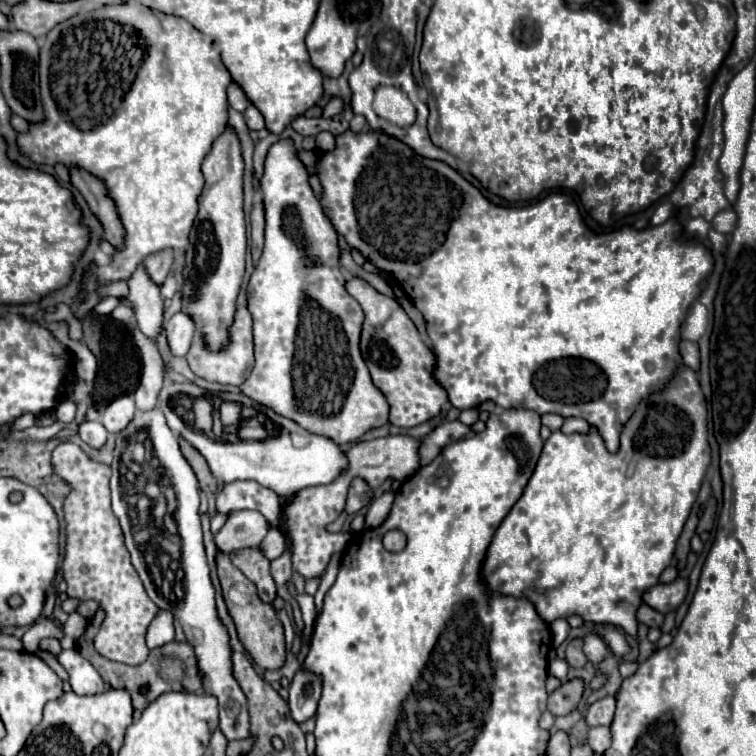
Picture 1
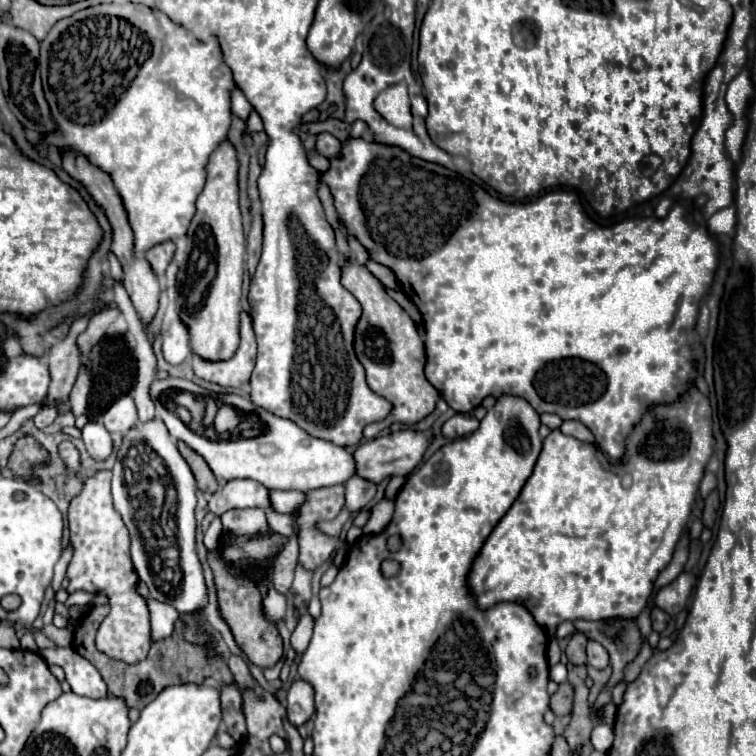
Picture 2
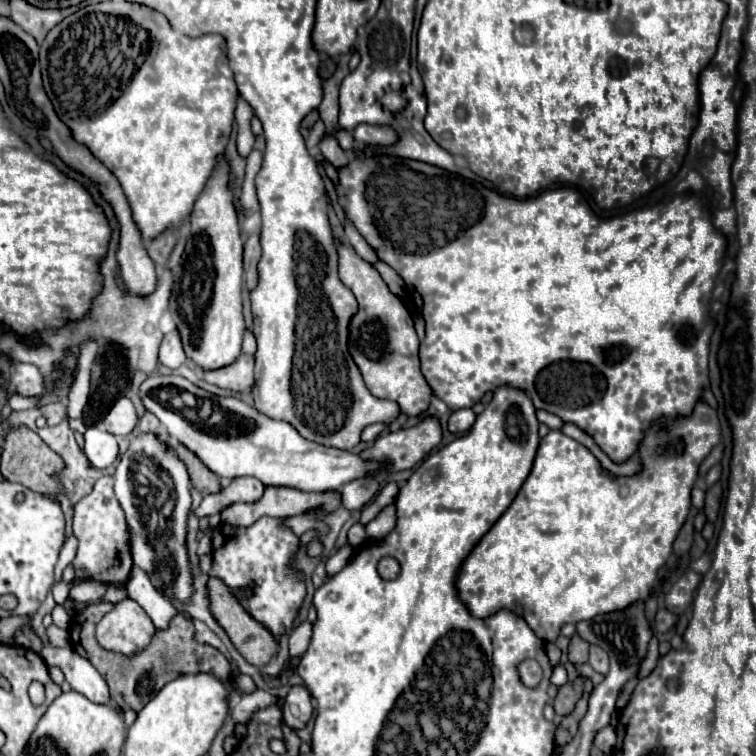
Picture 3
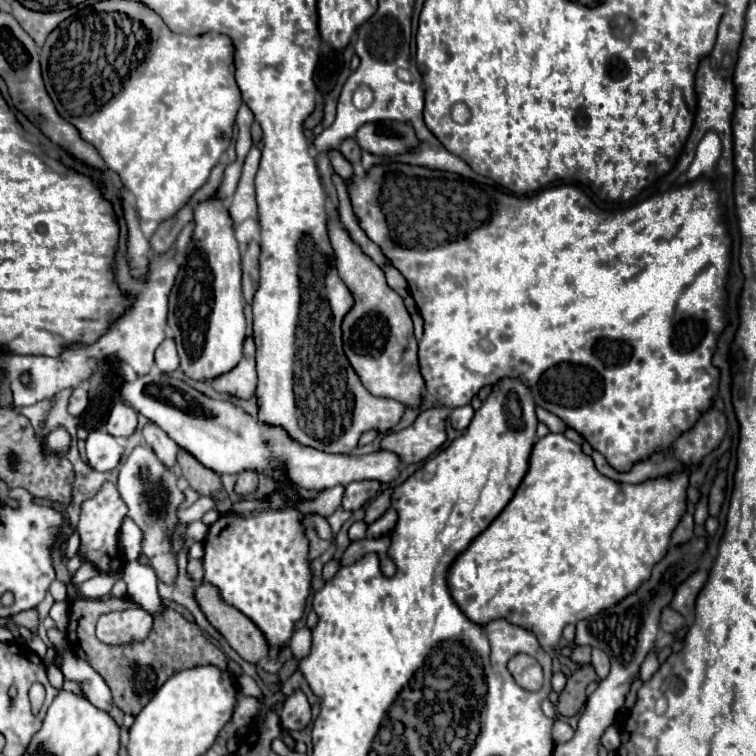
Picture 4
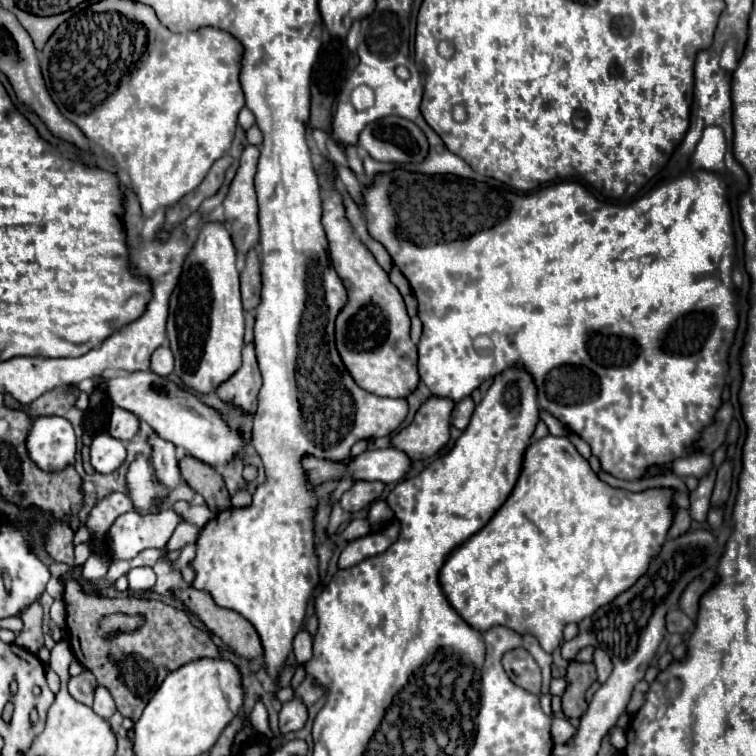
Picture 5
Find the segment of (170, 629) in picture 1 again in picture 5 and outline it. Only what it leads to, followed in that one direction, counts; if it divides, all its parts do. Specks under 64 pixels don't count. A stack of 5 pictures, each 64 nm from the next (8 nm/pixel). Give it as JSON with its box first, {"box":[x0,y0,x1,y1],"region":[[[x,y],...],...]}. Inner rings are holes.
{"box":[128,568,156,594],"region":[[[130,568],[128,570],[128,582],[130,590],[134,594],[146,594],[156,584],[156,574],[152,568]]]}

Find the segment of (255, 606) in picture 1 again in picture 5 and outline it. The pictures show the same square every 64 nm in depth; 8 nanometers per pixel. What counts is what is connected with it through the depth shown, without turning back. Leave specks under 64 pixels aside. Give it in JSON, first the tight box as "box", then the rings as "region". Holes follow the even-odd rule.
{"box":[176,586,264,660],"region":[[[190,586],[186,590],[178,590],[176,596],[180,602],[184,602],[184,606],[188,606],[194,614],[198,614],[198,618],[206,624],[206,628],[212,630],[216,636],[220,636],[238,656],[254,660],[264,654],[256,628],[238,612],[220,608],[212,600],[210,592],[196,590]]]}

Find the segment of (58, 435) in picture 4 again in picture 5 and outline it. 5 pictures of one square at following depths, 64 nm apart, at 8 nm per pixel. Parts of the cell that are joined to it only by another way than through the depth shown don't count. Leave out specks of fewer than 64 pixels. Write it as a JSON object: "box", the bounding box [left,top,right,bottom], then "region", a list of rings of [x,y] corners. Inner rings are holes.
{"box":[26,418,74,472],"region":[[[34,418],[26,440],[26,448],[36,466],[48,472],[58,472],[74,462],[74,430],[66,418]]]}

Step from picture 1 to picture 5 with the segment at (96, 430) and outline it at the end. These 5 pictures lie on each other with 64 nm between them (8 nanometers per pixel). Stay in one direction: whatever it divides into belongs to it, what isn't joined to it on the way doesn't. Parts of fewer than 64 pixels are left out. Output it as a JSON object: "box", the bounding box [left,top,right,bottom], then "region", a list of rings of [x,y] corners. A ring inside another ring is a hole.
{"box":[90,432,126,474],"region":[[[106,432],[96,434],[90,444],[90,462],[96,472],[110,474],[126,460],[124,442],[108,436]]]}

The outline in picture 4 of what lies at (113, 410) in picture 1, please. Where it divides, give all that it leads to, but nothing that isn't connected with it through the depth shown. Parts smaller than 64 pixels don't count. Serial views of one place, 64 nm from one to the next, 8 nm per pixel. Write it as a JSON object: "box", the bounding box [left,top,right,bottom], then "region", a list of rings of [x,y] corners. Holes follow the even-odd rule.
{"box":[106,400,138,436],"region":[[[122,400],[114,404],[108,422],[106,422],[106,430],[112,436],[130,436],[136,430],[138,424],[138,416],[134,408],[128,408],[128,404],[124,404]]]}

